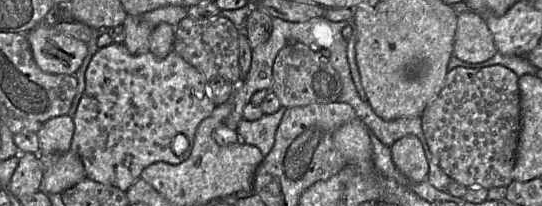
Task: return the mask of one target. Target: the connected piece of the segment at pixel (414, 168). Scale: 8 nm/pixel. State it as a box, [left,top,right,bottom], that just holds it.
[390,135,428,183]

